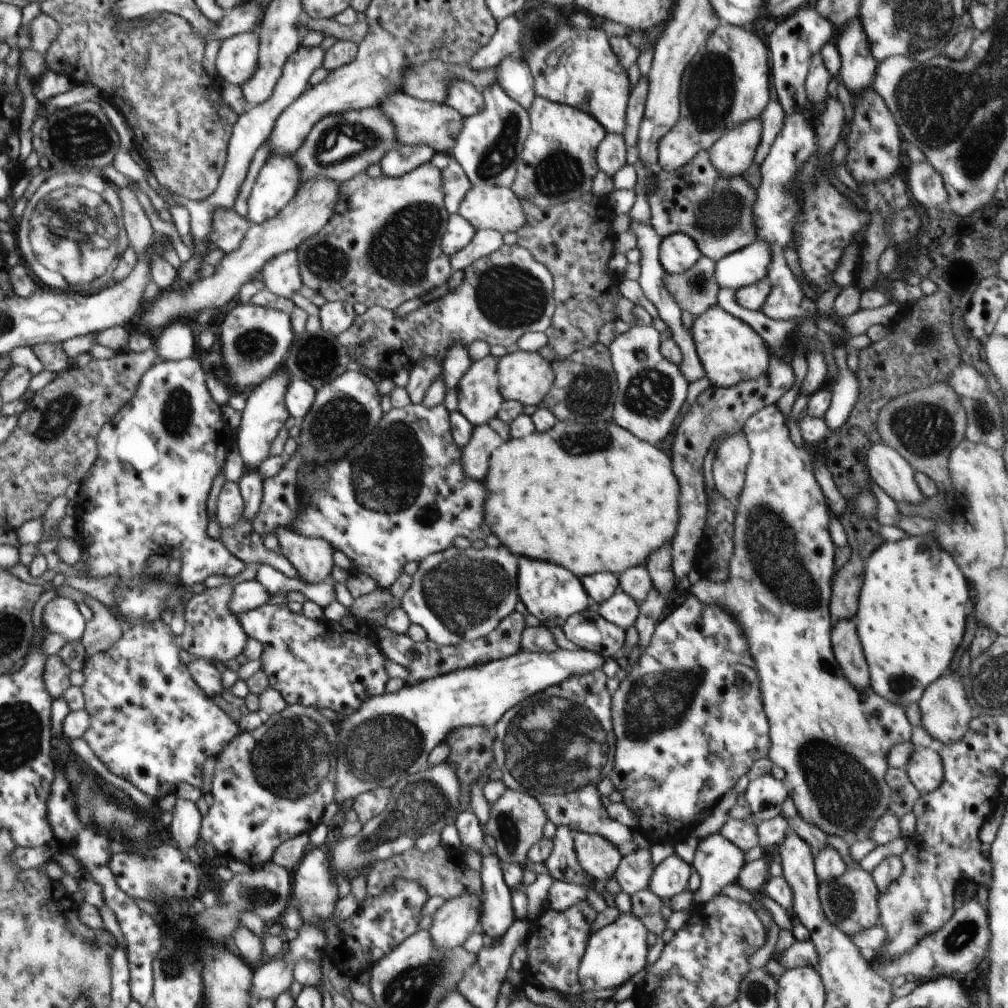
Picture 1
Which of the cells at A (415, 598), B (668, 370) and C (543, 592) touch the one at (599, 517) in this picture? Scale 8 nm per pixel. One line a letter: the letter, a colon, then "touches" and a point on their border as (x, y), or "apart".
A: touches (506, 546)
B: touches (632, 433)
C: touches (550, 562)

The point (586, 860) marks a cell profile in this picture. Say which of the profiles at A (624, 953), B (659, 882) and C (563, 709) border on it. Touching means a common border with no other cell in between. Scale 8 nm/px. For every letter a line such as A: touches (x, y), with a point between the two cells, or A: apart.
A: apart
B: apart
C: touches (603, 837)

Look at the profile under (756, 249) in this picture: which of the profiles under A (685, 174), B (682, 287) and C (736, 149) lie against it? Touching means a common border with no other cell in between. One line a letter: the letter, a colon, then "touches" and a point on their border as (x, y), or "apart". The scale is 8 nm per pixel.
A: touches (736, 250)
B: touches (715, 276)
C: apart

